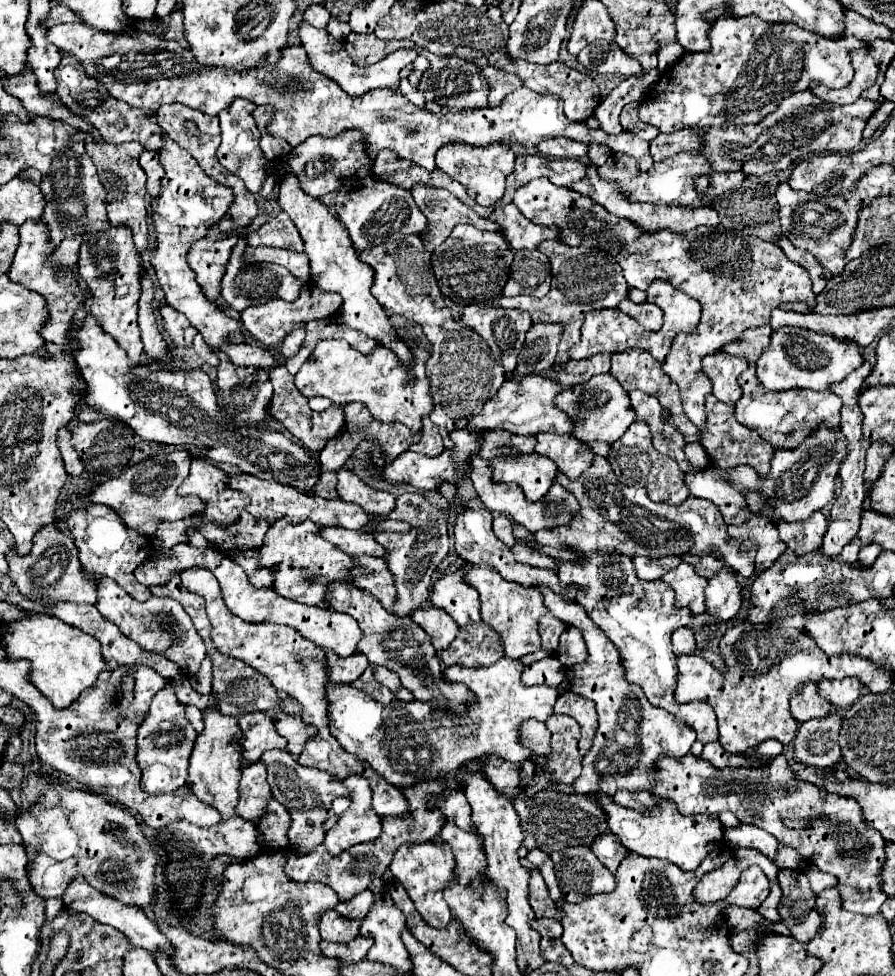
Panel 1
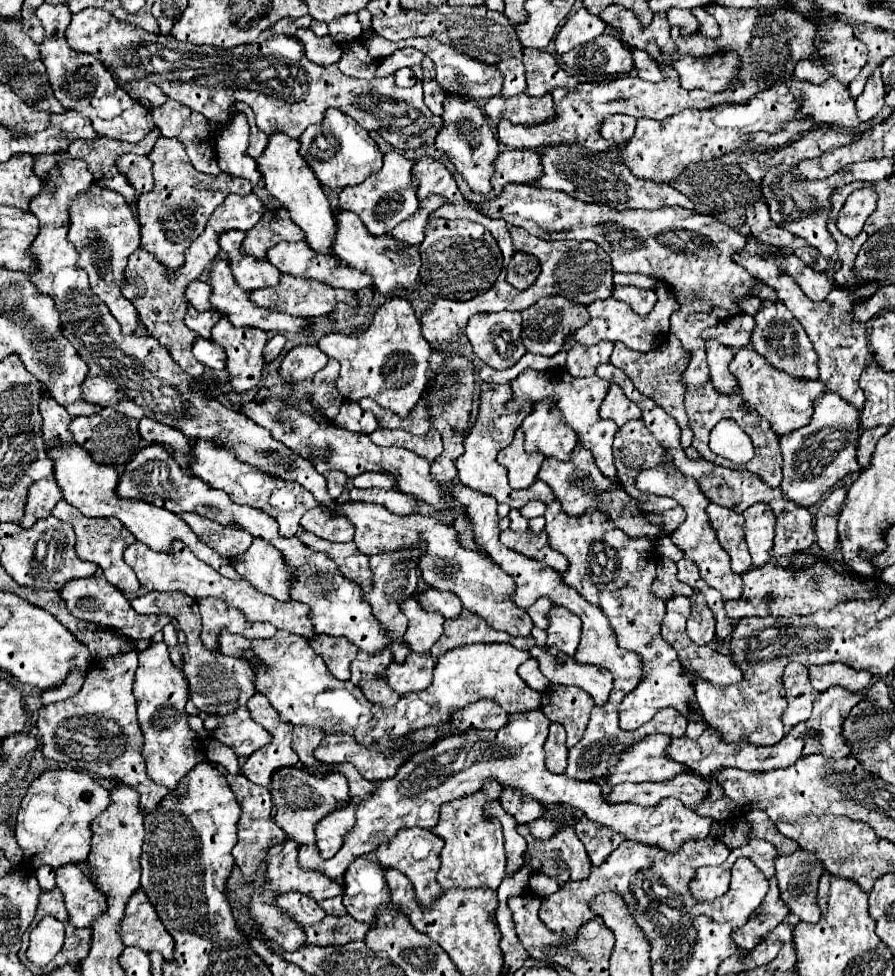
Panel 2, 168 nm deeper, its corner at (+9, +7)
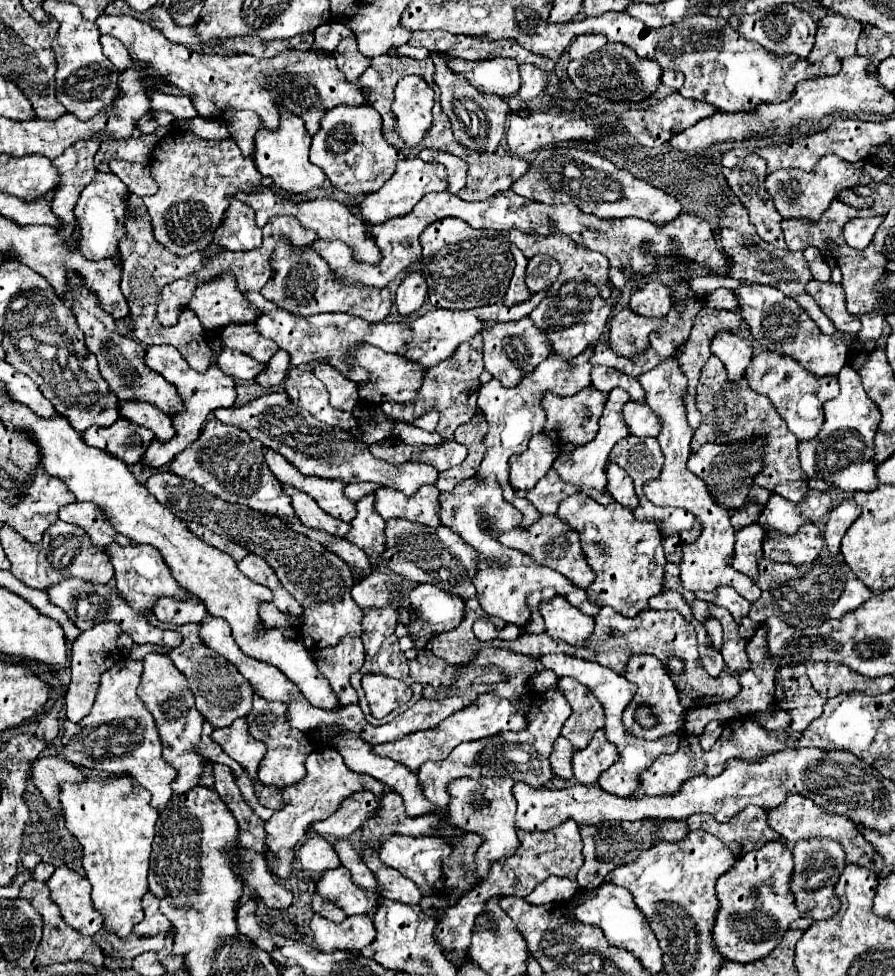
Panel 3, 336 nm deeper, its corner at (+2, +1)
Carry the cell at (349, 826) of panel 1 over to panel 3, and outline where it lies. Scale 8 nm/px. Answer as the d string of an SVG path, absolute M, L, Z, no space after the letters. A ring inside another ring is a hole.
M320 836L308 838L304 842L304 846L300 848L298 858L300 858L302 870L312 878L320 876L324 870L340 866L340 860L338 860L338 854L336 854L334 846Z

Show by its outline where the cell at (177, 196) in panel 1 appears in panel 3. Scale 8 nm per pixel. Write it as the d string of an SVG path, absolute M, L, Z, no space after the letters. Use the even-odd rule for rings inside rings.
M170 130L152 152L150 162L152 178L158 182L158 192L154 196L144 198L146 210L150 214L150 222L154 228L154 238L164 248L168 248L174 256L188 256L192 252L198 252L200 248L206 248L214 240L214 232L220 226L220 220L224 218L226 208L230 206L230 198L238 192L252 194L254 190L260 190L264 186L264 176L256 170L252 158L244 158L240 154L240 148L232 138L226 140L204 140L194 134L184 134L178 130Z

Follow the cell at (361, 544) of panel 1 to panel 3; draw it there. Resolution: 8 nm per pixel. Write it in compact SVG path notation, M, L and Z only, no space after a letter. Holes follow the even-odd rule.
M284 486L284 492L288 496L292 496L292 506L294 506L296 514L298 514L298 518L304 526L324 530L324 532L328 532L332 536L338 536L338 538L344 538L350 532L352 524L328 516L308 494L304 494L300 490L294 490L290 486Z

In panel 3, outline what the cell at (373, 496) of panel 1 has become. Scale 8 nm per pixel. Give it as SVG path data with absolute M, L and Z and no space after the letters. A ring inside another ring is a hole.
M422 486L414 496L404 496L392 488L378 488L376 510L384 520L406 518L426 526L438 526L438 494L440 492L436 490L436 486Z

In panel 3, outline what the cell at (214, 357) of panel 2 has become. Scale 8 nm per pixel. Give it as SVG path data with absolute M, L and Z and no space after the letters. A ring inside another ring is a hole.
M230 348L220 350L220 354L216 356L216 364L224 374L232 378L240 378L240 380L256 378L256 374L264 370L264 364L248 358L246 354L240 354L238 350L230 350Z

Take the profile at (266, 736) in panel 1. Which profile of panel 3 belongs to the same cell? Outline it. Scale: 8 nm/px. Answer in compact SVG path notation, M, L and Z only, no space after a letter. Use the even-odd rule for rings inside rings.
M238 718L236 722L232 722L232 726L216 728L212 732L212 740L218 742L222 750L232 760L236 760L252 778L256 778L256 770L266 754L266 746L264 742L252 738L252 734L248 732L246 718Z

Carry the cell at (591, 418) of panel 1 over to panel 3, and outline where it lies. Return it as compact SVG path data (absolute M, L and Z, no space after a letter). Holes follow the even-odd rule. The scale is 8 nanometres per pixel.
M626 402L622 414L632 436L656 436L660 432L660 420L656 420L648 404Z

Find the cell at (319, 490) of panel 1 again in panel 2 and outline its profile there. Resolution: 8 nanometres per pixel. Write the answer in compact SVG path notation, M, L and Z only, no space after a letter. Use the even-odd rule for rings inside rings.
M329 472L327 474L327 486L329 486L329 494L333 496L333 498L339 498L341 494L343 494L343 490L345 490L345 486L347 486L347 476L343 474L343 472Z

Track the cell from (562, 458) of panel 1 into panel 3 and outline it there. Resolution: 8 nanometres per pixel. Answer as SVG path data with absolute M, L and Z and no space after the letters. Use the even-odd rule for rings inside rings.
M588 386L584 390L580 390L574 396L562 398L556 394L546 392L542 406L546 410L546 426L544 426L544 434L550 436L554 440L556 446L564 446L564 444L572 444L572 446L582 446L588 444L598 430L598 418L602 414L602 406L604 406L606 398L602 392L598 392L594 386Z

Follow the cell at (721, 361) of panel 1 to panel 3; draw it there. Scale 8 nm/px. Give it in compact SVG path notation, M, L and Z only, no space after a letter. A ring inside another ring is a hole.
M720 332L712 340L712 354L726 366L728 380L740 382L752 360L752 346L732 332Z

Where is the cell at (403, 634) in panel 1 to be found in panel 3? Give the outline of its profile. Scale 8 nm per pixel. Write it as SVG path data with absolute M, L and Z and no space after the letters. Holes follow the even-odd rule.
M156 470L146 480L144 486L148 494L152 494L160 504L168 506L172 514L176 514L176 518L184 522L204 524L212 532L226 536L228 540L262 556L274 568L282 586L304 608L302 636L308 650L336 646L336 642L340 642L346 636L362 636L364 630L360 622L364 612L350 596L350 590L354 586L354 576L348 564L340 556L326 550L320 542L294 534L286 522L280 522L280 518L272 518L268 514L248 510L248 506L228 504L204 492L196 482L170 474L168 470Z

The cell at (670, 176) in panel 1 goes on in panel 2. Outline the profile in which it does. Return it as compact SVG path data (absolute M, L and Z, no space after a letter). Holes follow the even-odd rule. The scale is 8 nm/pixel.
M789 76L789 80L773 84L773 88L751 96L743 104L725 102L707 110L685 110L663 122L641 118L637 120L633 138L621 154L627 168L635 176L655 182L669 182L677 180L689 164L721 160L725 154L749 142L753 132L781 132L791 120L815 120L813 126L833 126L839 130L853 130L861 124L861 120L857 120L855 98L851 96L847 84L831 78L821 86L815 86Z

